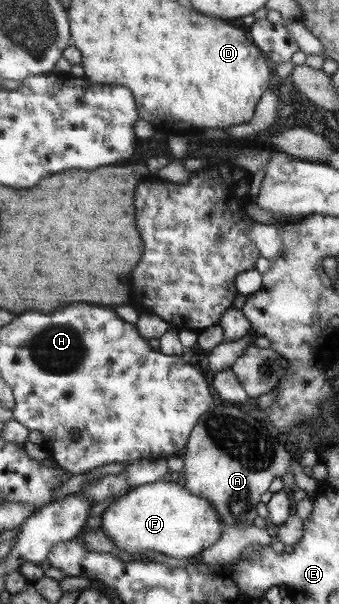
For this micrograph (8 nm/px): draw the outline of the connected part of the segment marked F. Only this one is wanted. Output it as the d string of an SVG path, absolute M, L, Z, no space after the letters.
M164 481L132 488L116 498L101 518L100 528L114 541L115 552L128 553L129 560L141 559L146 551L172 558L195 557L220 540L224 526L206 497L196 496L180 484Z

